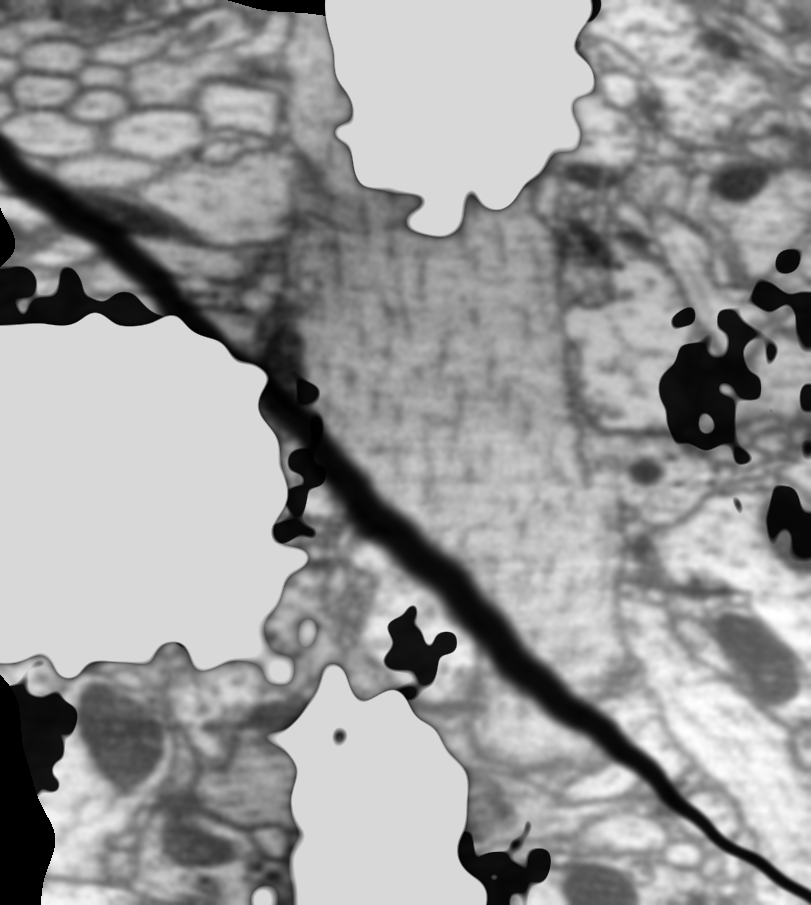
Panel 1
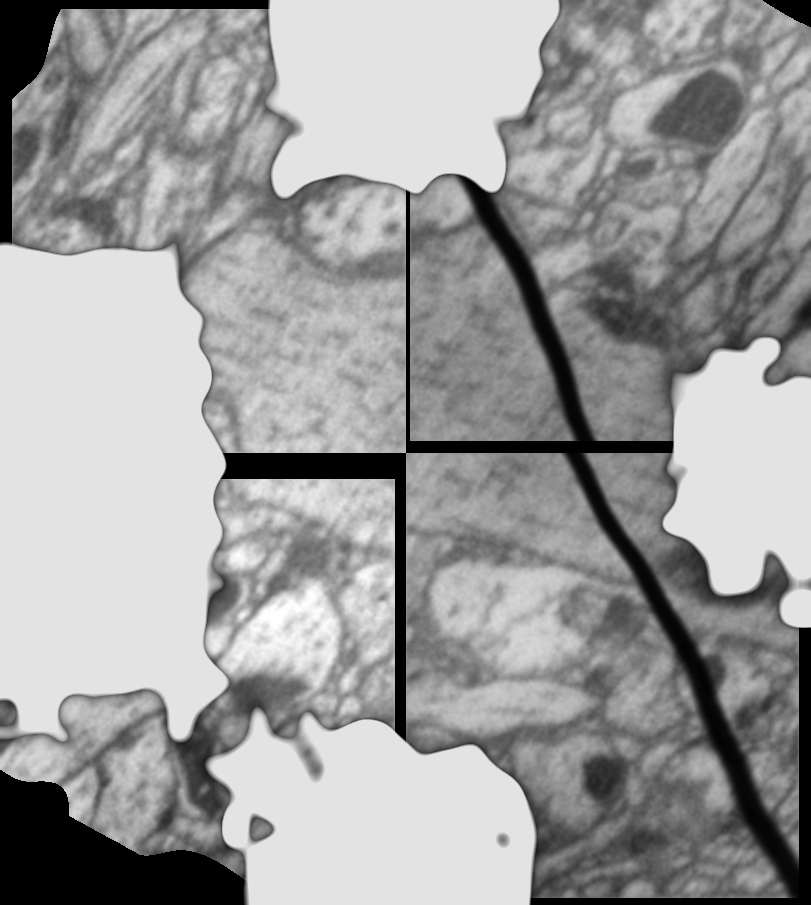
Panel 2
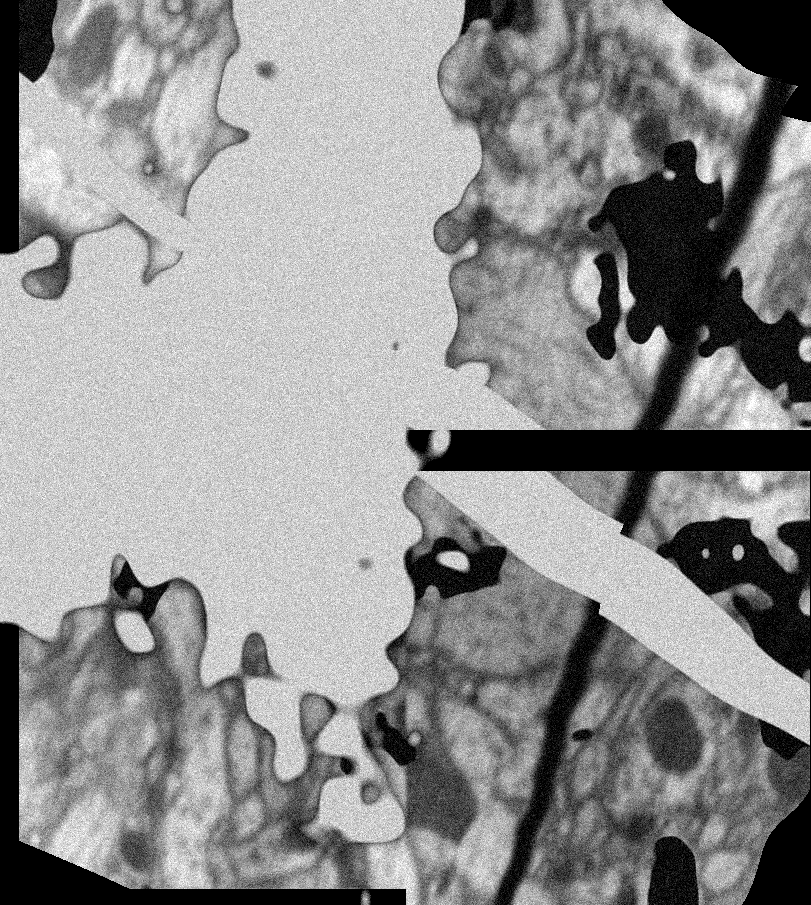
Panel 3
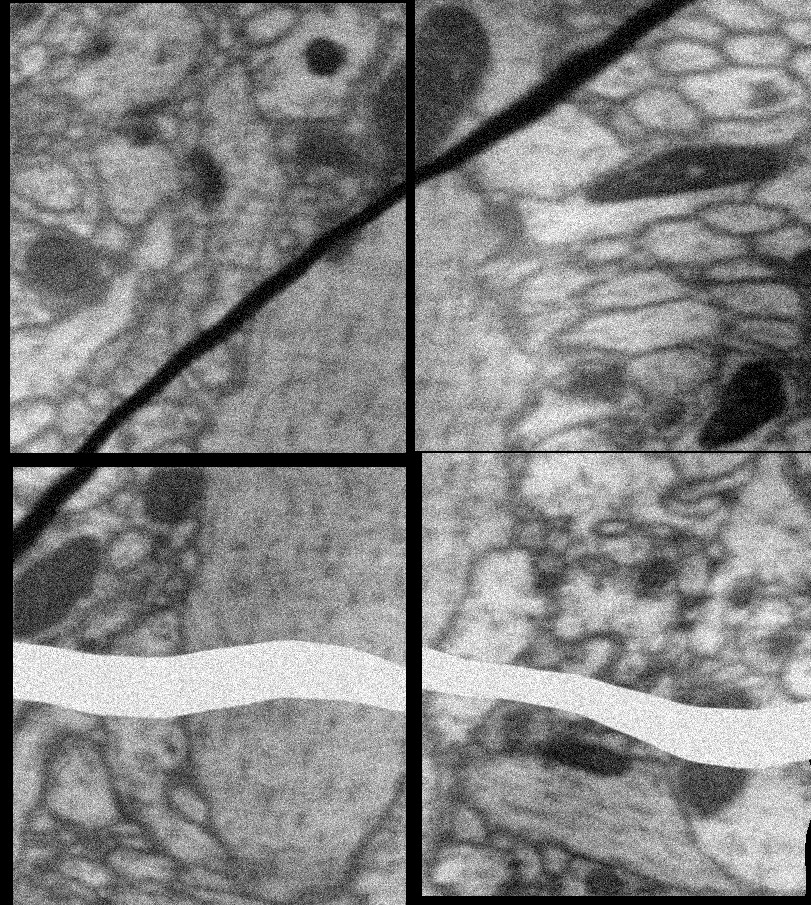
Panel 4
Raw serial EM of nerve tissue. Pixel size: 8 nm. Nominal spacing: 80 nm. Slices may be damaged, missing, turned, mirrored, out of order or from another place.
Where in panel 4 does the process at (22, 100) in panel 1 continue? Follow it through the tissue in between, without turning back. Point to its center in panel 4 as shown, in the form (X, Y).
(770, 50)

